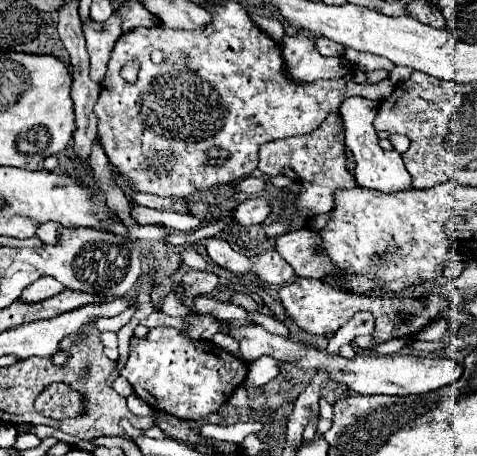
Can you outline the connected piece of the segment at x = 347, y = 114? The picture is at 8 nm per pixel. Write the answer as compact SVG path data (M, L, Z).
M349 97L343 101L339 113L345 121L345 145L351 149L355 157L355 179L361 187L383 191L383 193L395 193L411 189L411 175L407 173L401 155L397 151L385 151L379 147L377 131L373 129L373 117L377 113L379 103L361 99L361 97Z

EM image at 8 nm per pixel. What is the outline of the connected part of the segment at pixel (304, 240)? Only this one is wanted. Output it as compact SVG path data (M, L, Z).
M311 229L289 231L277 239L275 249L291 263L297 275L323 279L323 275L331 271L333 263L329 263L319 249L315 251L315 245L319 241L317 237L319 235Z

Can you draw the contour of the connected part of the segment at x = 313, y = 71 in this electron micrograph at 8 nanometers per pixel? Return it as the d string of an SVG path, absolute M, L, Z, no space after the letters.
M301 31L293 37L283 37L283 57L289 75L295 81L317 81L317 79L339 79L345 77L351 63L345 57L323 57L315 49L315 33Z

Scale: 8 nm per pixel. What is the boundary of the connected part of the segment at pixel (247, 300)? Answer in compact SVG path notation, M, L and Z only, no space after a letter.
M233 293L233 295L231 295L231 299L229 299L229 303L243 307L247 313L255 313L255 311L257 311L257 313L263 313L263 315L275 317L275 313L273 313L269 307L255 303L255 301L253 301L253 297L251 297L251 295L247 295L247 293Z

